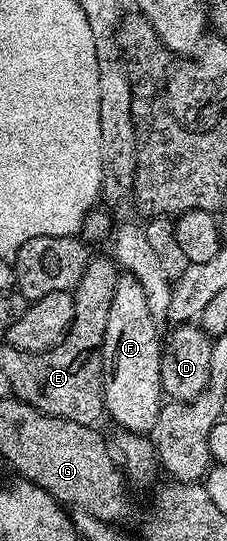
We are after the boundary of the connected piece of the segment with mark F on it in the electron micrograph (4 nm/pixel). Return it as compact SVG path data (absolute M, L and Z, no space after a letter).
M120 276L109 308L109 324L105 324L103 341L103 409L106 417L119 425L120 431L129 434L150 435L157 424L157 416L165 405L161 384L160 327L145 304L141 284L130 276Z

